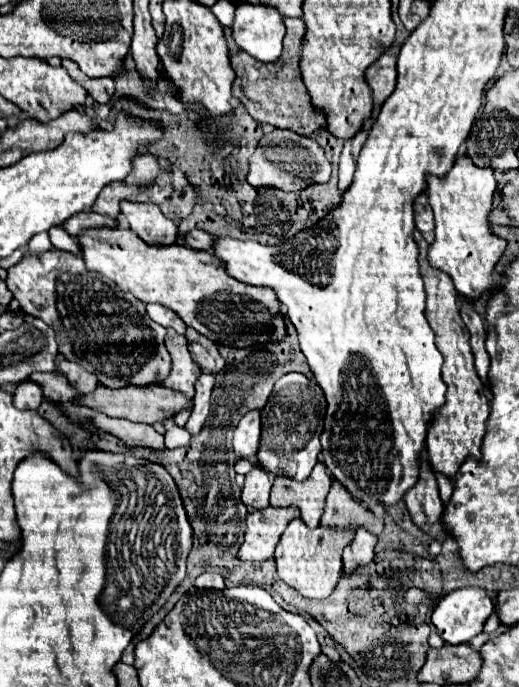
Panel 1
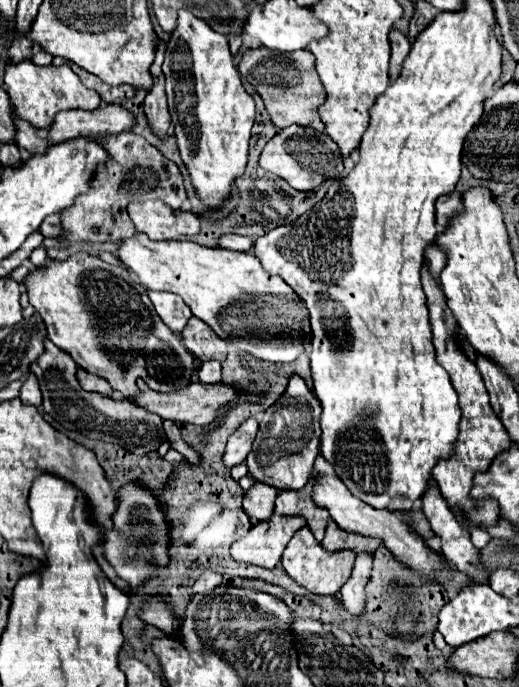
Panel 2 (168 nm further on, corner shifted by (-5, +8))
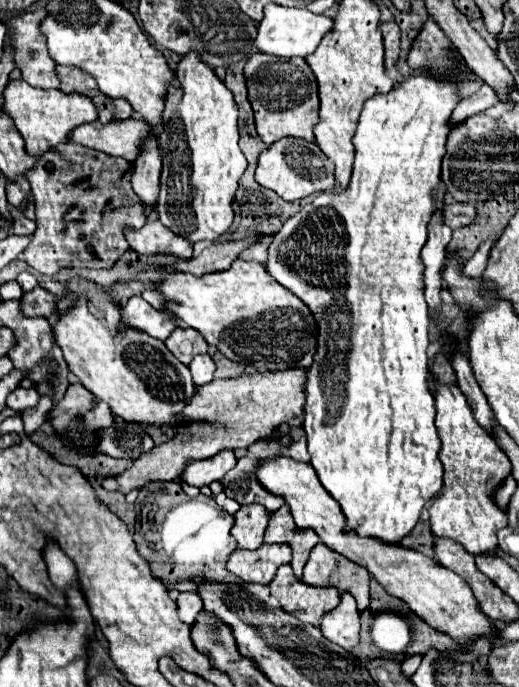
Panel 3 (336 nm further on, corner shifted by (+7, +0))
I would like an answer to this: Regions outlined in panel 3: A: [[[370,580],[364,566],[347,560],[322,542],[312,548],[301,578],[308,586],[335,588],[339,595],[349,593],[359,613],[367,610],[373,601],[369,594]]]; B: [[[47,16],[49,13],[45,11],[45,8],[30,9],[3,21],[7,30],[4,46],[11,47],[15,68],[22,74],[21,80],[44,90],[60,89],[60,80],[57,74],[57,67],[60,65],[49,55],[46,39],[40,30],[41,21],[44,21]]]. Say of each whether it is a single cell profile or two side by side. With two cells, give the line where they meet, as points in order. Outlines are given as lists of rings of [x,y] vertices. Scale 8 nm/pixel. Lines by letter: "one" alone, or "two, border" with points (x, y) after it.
A: one
B: one

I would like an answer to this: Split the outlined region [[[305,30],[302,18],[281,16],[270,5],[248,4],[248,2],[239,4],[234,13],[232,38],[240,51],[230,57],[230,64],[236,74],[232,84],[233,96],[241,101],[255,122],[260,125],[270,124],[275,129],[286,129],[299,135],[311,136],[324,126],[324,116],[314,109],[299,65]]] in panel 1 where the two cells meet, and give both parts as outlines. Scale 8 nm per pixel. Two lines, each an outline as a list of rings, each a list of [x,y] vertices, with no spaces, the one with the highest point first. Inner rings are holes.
[[[248,2],[239,4],[235,9],[232,31],[232,38],[240,51],[263,63],[280,60],[286,27],[284,16],[275,8]]]
[[[284,17],[284,24],[284,49],[277,62],[259,62],[245,51],[239,51],[230,57],[231,67],[236,74],[232,93],[241,101],[251,118],[260,125],[270,124],[275,129],[286,129],[299,135],[311,136],[324,126],[324,116],[314,109],[299,65],[302,38],[306,29],[302,18]]]

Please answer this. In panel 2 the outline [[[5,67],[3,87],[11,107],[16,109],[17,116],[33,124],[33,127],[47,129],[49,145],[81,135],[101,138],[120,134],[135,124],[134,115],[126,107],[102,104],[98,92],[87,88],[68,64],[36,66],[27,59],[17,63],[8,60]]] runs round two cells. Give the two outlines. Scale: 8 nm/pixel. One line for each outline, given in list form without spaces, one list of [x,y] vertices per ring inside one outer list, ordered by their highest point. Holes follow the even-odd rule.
[[[27,59],[17,63],[8,60],[5,67],[3,87],[9,96],[11,107],[16,109],[17,116],[33,124],[33,127],[49,129],[56,113],[60,111],[71,109],[92,111],[102,104],[98,92],[87,88],[68,64],[51,63],[36,66],[32,60]]]
[[[101,104],[92,111],[82,109],[63,110],[55,115],[48,131],[49,145],[59,144],[72,137],[101,138],[123,133],[135,124],[134,115],[126,107]]]

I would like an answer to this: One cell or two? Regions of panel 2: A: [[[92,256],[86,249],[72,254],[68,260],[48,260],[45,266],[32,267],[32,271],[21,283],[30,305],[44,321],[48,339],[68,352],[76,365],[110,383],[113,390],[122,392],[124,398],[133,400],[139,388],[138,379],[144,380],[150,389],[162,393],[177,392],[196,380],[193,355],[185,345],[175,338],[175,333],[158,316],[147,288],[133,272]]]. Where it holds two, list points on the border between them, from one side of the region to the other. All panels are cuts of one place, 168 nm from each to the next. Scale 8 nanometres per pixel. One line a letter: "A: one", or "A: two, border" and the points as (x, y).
A: one

